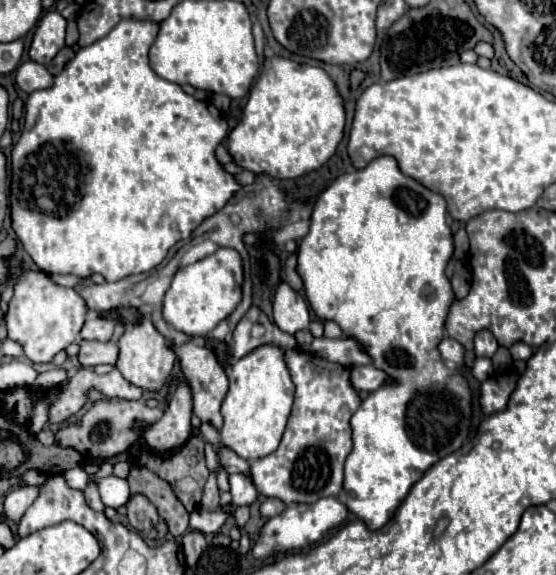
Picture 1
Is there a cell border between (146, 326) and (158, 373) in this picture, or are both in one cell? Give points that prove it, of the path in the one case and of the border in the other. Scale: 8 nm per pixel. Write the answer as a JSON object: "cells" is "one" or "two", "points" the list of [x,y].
{"cells":"one","points":[[147,368]]}

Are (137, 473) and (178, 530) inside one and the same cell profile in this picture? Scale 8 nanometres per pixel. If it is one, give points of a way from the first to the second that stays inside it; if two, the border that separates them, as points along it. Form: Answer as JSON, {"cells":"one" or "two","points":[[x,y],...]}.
{"cells":"one","points":[[165,505]]}

